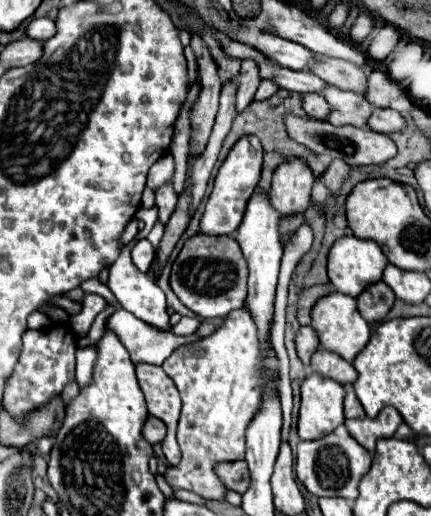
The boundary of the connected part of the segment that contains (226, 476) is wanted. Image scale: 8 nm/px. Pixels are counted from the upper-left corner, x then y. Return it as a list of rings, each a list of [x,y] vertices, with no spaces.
[[[239,460],[239,462],[217,462],[215,464],[215,472],[217,472],[219,480],[227,488],[231,488],[231,490],[235,490],[239,494],[243,494],[247,490],[249,470],[247,470],[247,462],[245,460]]]

